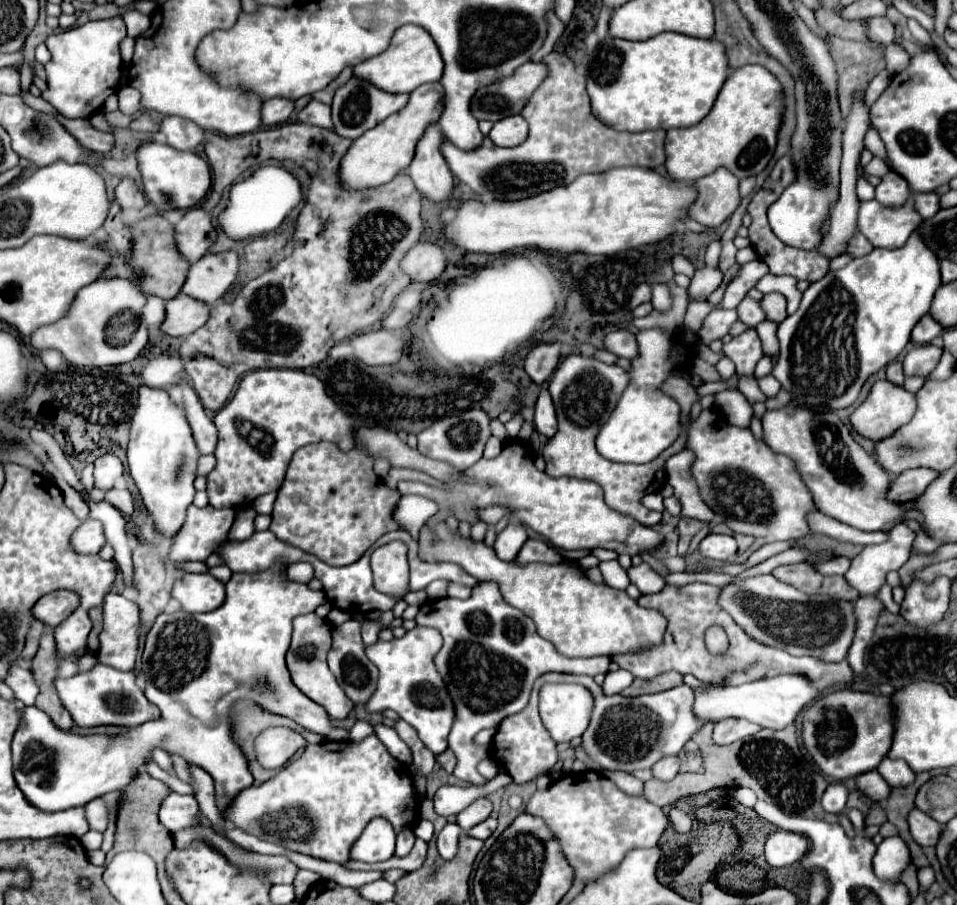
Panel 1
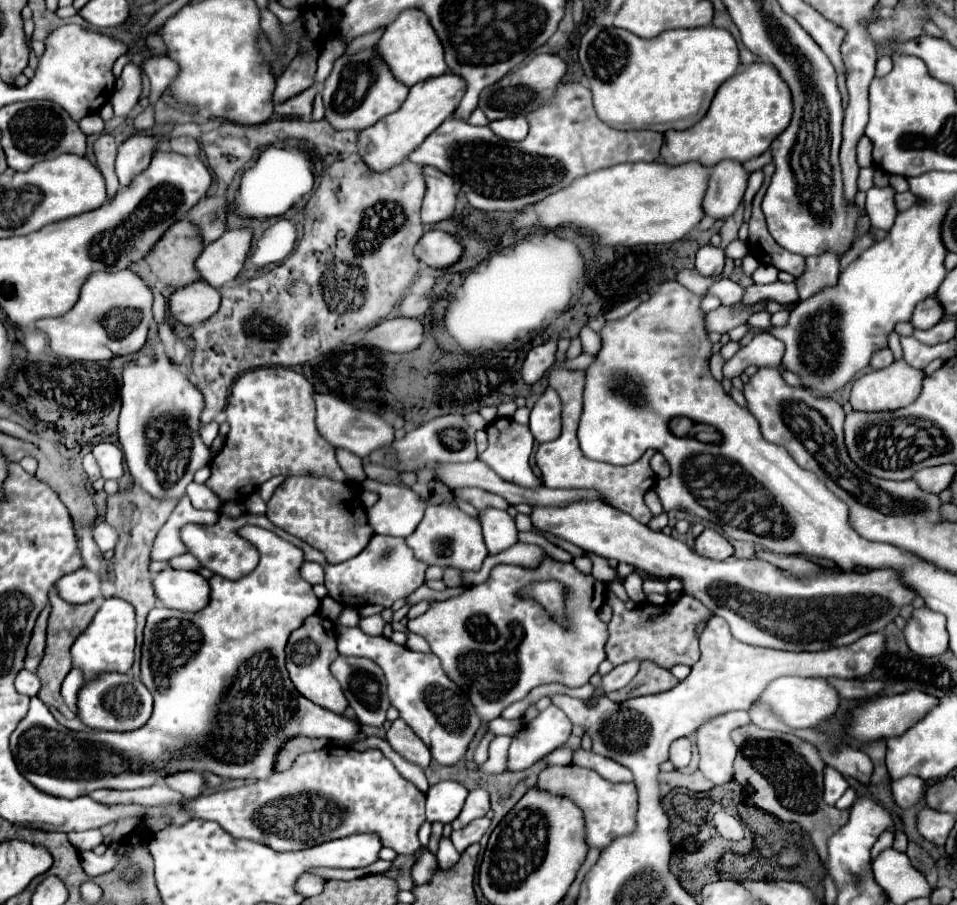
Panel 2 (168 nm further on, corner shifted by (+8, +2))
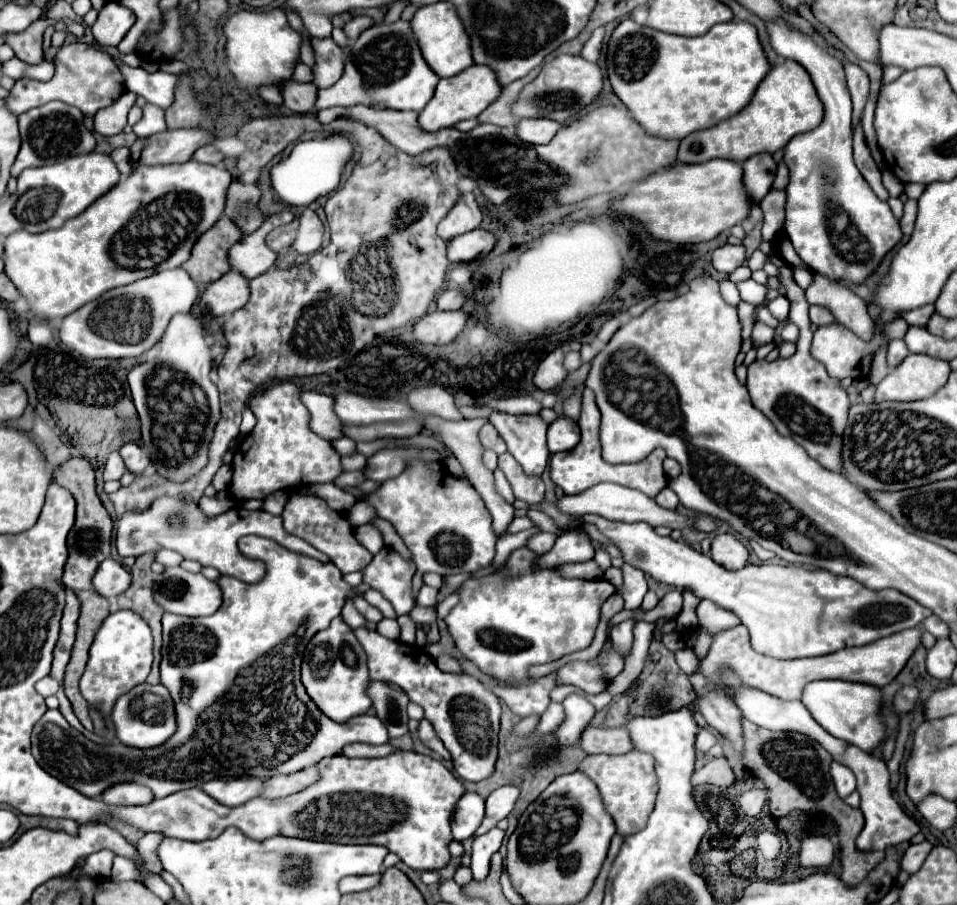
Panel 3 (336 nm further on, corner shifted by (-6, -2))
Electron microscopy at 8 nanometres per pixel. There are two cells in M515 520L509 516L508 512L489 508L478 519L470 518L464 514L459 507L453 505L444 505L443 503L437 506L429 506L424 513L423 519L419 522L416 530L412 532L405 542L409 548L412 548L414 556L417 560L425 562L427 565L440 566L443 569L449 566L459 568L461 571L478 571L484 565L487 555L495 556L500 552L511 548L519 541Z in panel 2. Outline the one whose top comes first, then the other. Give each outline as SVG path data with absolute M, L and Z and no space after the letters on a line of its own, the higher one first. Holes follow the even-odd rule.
M443 503L437 506L430 505L416 530L404 539L407 546L412 548L417 560L443 569L451 566L461 571L478 571L489 555L482 536L480 519L470 518L459 510L459 507Z
M489 508L479 516L482 536L490 556L511 548L519 541L515 520L508 512Z

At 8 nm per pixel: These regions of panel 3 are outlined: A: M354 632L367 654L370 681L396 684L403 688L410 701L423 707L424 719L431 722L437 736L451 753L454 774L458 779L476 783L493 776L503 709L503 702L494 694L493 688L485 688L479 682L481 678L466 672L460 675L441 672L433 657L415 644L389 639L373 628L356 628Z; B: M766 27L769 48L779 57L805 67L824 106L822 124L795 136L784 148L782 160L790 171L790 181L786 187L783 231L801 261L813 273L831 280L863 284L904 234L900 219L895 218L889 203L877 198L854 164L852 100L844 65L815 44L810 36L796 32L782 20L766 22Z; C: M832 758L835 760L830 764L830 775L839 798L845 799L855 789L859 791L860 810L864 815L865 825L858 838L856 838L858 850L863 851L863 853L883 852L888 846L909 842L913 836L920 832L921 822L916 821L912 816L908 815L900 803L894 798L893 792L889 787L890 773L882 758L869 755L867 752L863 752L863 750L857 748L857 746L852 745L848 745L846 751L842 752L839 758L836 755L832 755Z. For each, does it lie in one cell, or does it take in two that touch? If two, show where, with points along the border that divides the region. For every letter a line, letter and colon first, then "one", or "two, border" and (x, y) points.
A: one
B: one
C: two, border (835, 760), (837, 759), (846, 765), (854, 773), (856, 788)

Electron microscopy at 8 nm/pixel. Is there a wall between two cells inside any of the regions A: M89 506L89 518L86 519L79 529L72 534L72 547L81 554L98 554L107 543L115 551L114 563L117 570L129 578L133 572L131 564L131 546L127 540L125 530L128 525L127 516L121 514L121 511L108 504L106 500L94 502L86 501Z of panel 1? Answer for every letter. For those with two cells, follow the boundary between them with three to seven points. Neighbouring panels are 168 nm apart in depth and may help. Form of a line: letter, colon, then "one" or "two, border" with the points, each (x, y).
A: two, border (89, 518), (95, 518), (102, 523), (103, 533), (107, 542)

